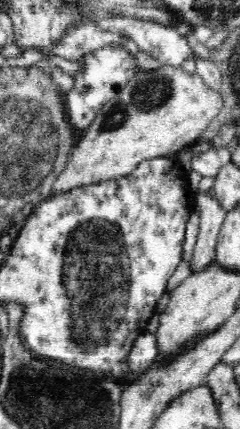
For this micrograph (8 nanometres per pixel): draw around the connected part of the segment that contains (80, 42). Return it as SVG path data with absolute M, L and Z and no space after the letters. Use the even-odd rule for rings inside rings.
M88 21L70 27L64 38L60 39L60 42L52 48L52 54L61 56L65 60L77 60L87 52L99 50L108 45L125 47L132 56L140 51L133 41L119 34L103 31L97 24Z

